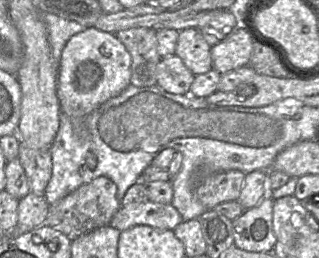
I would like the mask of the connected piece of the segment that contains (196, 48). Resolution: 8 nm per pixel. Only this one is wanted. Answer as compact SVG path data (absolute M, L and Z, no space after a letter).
M186 28L178 32L175 54L194 75L204 74L212 69L210 49L211 46L199 29Z

